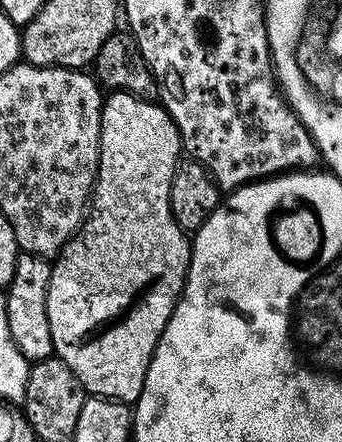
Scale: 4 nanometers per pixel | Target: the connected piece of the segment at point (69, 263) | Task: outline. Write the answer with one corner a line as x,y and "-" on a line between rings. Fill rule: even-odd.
120,91
110,92
104,98
101,107
101,162
97,165
97,181
93,184
91,204
87,210
85,222
78,229
77,234
62,247
52,262
49,286
46,289
47,323
50,324
53,352
56,357
63,359
63,363
67,363
67,367
71,367
71,371
75,371
86,394
95,397
110,397
112,401
137,402
143,391
143,383
147,379
147,371
155,347
175,311
177,300
181,298
181,293
185,289
185,276
189,273
191,245
187,240
187,233
173,218
172,209
169,206
169,192
172,187
174,170
182,157
181,136
176,123
173,122
173,116
169,114
164,105
153,99
137,97
134,93

